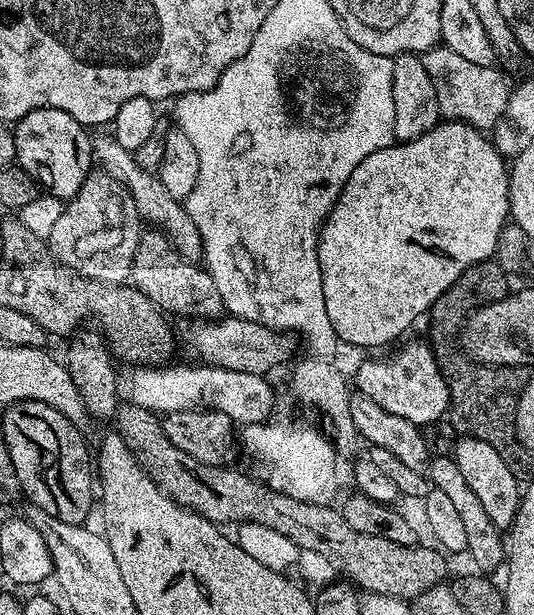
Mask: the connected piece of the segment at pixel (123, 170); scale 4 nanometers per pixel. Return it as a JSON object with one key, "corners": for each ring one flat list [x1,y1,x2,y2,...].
{"corners":[[107,136,103,142,94,141,93,155,98,167,129,191,142,221,161,229,181,257,185,257,193,263,198,263,204,257,202,238,199,237,198,227,195,226,195,222,191,221,191,216,187,214,184,203,171,197,171,194,164,189,163,182,158,176,142,170,130,149,119,145,116,137]]}

